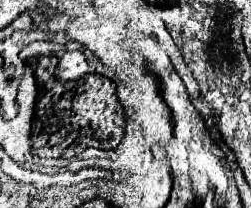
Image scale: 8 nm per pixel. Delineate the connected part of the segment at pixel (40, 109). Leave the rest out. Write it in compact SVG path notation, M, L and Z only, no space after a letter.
M41 57L35 69L35 81L39 85L39 97L35 103L35 115L33 115L33 131L31 131L31 153L39 157L75 157L87 147L97 149L115 149L119 141L125 135L125 113L117 99L117 85L103 77L103 75L85 75L79 81L61 83L55 79L55 67L57 57Z

